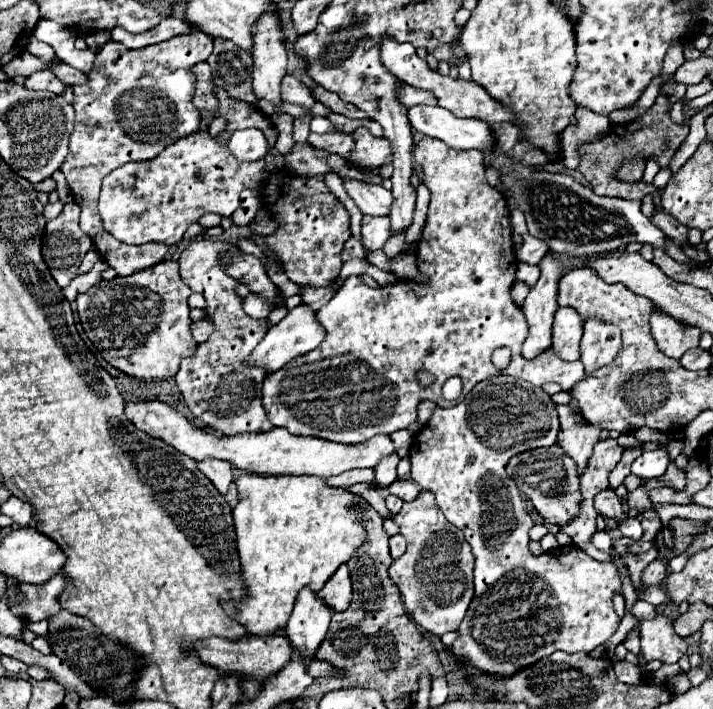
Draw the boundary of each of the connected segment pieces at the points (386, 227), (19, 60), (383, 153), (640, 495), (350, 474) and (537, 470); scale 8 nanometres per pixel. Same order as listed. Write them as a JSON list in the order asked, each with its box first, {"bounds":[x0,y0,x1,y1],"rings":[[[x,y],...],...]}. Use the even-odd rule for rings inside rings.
[{"bounds":[362,217,390,251],"rings":[[[364,217],[362,219],[362,247],[364,251],[382,249],[390,239],[390,221],[388,217]]]},{"bounds":[2,51,52,79],"rings":[[[22,51],[20,55],[16,55],[8,65],[2,67],[2,71],[8,75],[8,79],[14,79],[16,75],[32,75],[34,71],[40,71],[40,69],[50,69],[52,67],[52,61],[50,63],[44,63],[40,61],[38,57],[30,55],[28,51]]]},{"bounds":[346,127,392,169],"rings":[[[358,127],[352,133],[356,145],[350,153],[350,159],[346,161],[350,167],[358,167],[358,169],[376,169],[382,165],[392,163],[392,147],[388,145],[388,141],[382,137],[374,137],[368,129]]]},{"bounds":[628,485,652,511],"rings":[[[640,485],[636,491],[628,493],[628,507],[634,507],[638,511],[646,511],[648,505],[652,505],[652,503],[648,501],[648,491],[644,489],[644,485]]]},{"bounds":[326,469,372,487],"rings":[[[352,469],[346,473],[340,473],[336,477],[328,477],[326,485],[330,487],[350,487],[354,483],[372,483],[372,469]]]},{"bounds":[506,445,582,525],"rings":[[[560,445],[520,453],[508,463],[506,469],[512,475],[516,487],[528,495],[528,499],[534,503],[538,515],[542,519],[546,519],[546,523],[568,525],[574,517],[578,517],[580,503],[582,503],[578,467],[576,467],[574,459],[570,459]]]}]

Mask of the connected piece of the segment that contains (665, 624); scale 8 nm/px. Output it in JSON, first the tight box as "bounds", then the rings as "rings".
{"bounds":[640,615,688,663],"rings":[[[664,615],[656,617],[656,621],[640,621],[640,639],[642,639],[642,657],[646,661],[662,661],[662,663],[678,663],[678,659],[686,653],[688,643],[680,635],[676,635],[672,621]]]}

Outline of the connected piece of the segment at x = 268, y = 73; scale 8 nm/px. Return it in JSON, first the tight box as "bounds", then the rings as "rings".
{"bounds":[252,11,286,105],"rings":[[[264,11],[260,21],[252,25],[252,59],[254,59],[254,93],[258,99],[268,99],[280,105],[280,83],[286,75],[286,49],[280,33],[280,19],[276,11]]]}

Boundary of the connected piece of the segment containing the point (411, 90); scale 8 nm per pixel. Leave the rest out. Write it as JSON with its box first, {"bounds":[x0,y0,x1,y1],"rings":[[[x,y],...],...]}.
{"bounds":[398,85,438,107],"rings":[[[404,85],[398,89],[398,101],[404,103],[406,107],[412,107],[412,105],[438,105],[438,99],[430,93],[430,91],[424,91],[424,89],[416,89],[416,87],[410,87],[410,85]]]}

